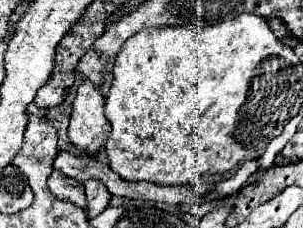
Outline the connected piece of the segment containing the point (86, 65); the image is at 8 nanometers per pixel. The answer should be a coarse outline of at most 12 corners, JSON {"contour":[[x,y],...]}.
{"contour":[[89,49],[79,61],[81,77],[103,81],[107,59]]}

